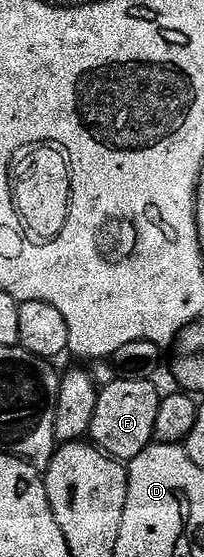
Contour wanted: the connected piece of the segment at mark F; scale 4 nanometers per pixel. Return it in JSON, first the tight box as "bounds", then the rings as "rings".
{"bounds":[88,377,162,463],"rings":[[[121,377],[104,386],[97,394],[95,415],[91,419],[88,431],[92,444],[122,463],[128,463],[134,457],[142,456],[148,450],[145,448],[151,443],[154,444],[155,415],[159,415],[159,403],[162,399],[162,394],[157,393],[153,384],[152,380]]]}

